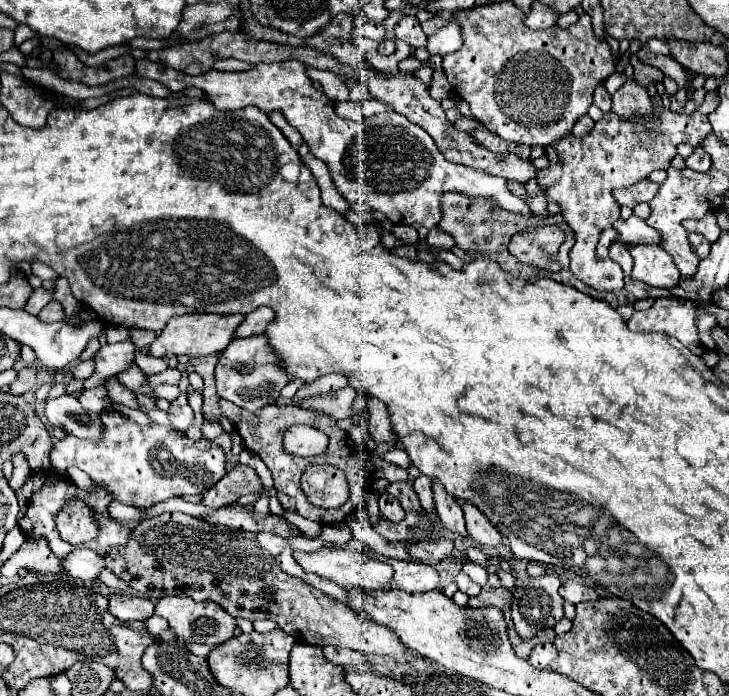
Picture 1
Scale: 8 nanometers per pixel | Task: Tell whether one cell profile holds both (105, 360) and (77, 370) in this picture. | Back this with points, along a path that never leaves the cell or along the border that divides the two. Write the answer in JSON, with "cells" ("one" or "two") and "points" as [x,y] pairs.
{"cells":"two","points":[[84,381],[86,379],[89,379],[94,374],[94,358]]}

